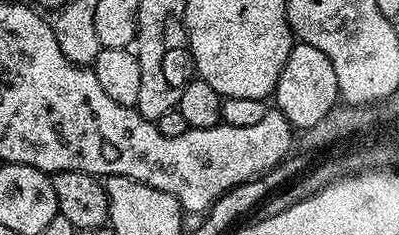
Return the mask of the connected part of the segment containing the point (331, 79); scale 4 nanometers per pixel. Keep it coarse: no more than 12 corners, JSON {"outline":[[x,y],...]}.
{"outline":[[296,41],[273,91],[299,132],[340,101],[329,56]]}

